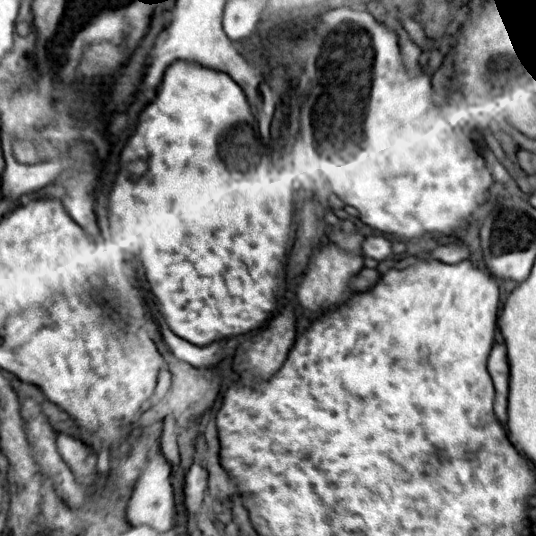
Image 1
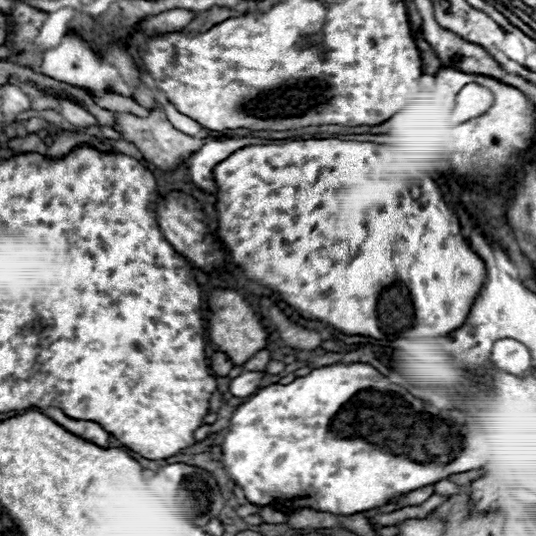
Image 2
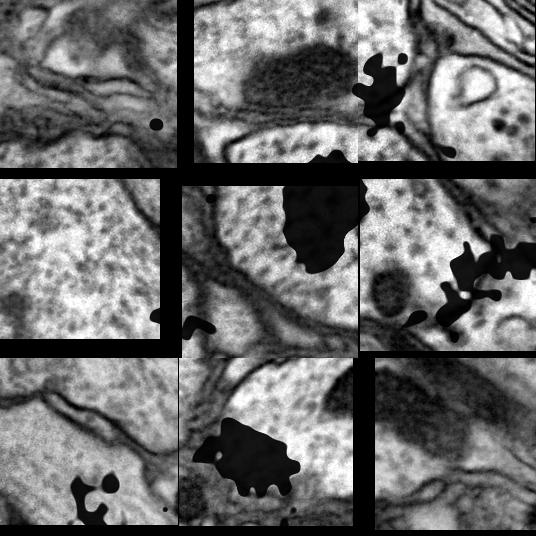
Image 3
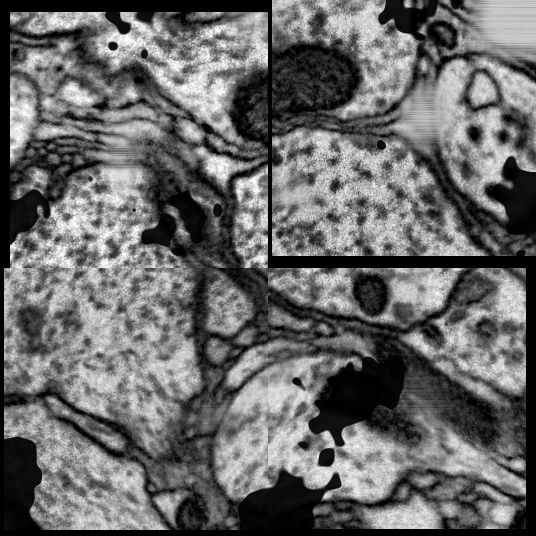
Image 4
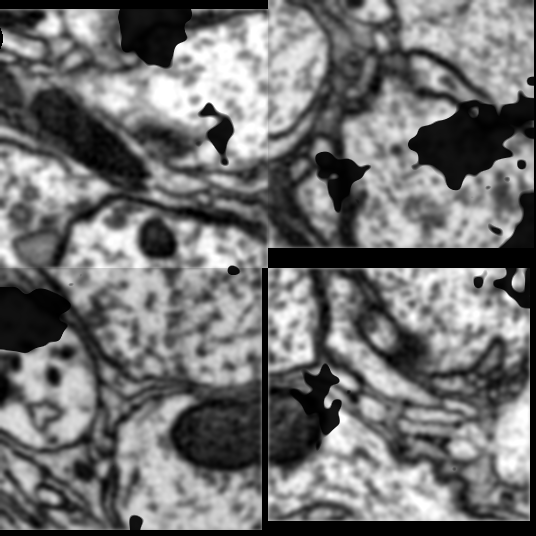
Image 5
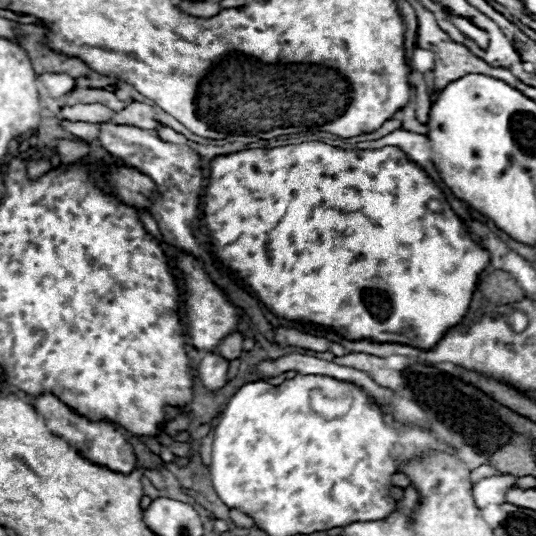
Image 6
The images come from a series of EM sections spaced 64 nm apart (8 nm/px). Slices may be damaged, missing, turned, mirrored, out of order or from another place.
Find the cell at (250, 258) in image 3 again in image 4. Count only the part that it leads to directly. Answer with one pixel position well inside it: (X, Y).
(359, 226)

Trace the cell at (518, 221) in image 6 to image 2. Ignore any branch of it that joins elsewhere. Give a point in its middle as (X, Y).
(483, 149)

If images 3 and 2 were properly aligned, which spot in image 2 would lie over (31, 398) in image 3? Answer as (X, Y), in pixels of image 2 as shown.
(27, 410)

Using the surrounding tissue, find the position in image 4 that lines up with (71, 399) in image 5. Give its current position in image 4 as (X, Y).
(458, 112)

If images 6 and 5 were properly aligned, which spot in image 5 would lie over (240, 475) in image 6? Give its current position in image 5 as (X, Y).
(300, 41)

